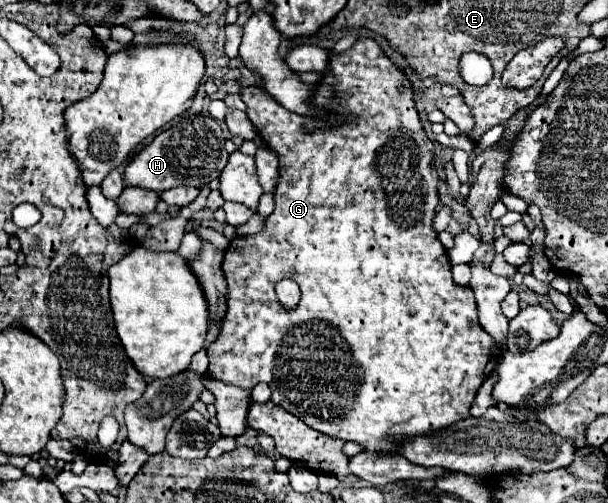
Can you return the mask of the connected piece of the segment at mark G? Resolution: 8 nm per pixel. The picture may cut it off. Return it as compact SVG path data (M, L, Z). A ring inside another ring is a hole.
M361 38L347 52L329 50L327 72L321 76L319 84L311 92L311 104L317 110L325 110L327 118L337 118L339 124L327 124L325 128L315 128L307 132L303 122L305 116L295 114L281 106L275 98L267 94L265 88L259 86L241 86L241 100L247 104L247 116L257 128L263 144L279 156L279 182L275 188L275 210L265 218L265 226L261 232L253 236L235 236L229 242L223 260L223 272L227 280L227 312L221 324L221 334L213 344L209 344L209 378L225 384L239 386L243 390L253 390L259 382L269 384L273 396L271 400L283 406L287 412L297 416L301 422L311 426L313 430L341 440L353 440L363 446L365 452L377 454L399 454L399 446L415 436L431 434L441 428L447 428L459 420L469 418L471 404L477 396L479 386L487 380L487 376L495 370L501 350L495 346L493 338L485 334L477 318L477 302L471 288L457 286L451 280L451 264L447 258L447 250L437 238L437 230L433 228L433 218L439 206L439 174L435 164L435 146L423 130L419 112L413 100L413 86L409 78L403 74L403 68L395 66L389 56L381 50L381 46L373 38ZM283 278L291 278L301 288L301 300L295 310L285 310L277 296L275 284Z

